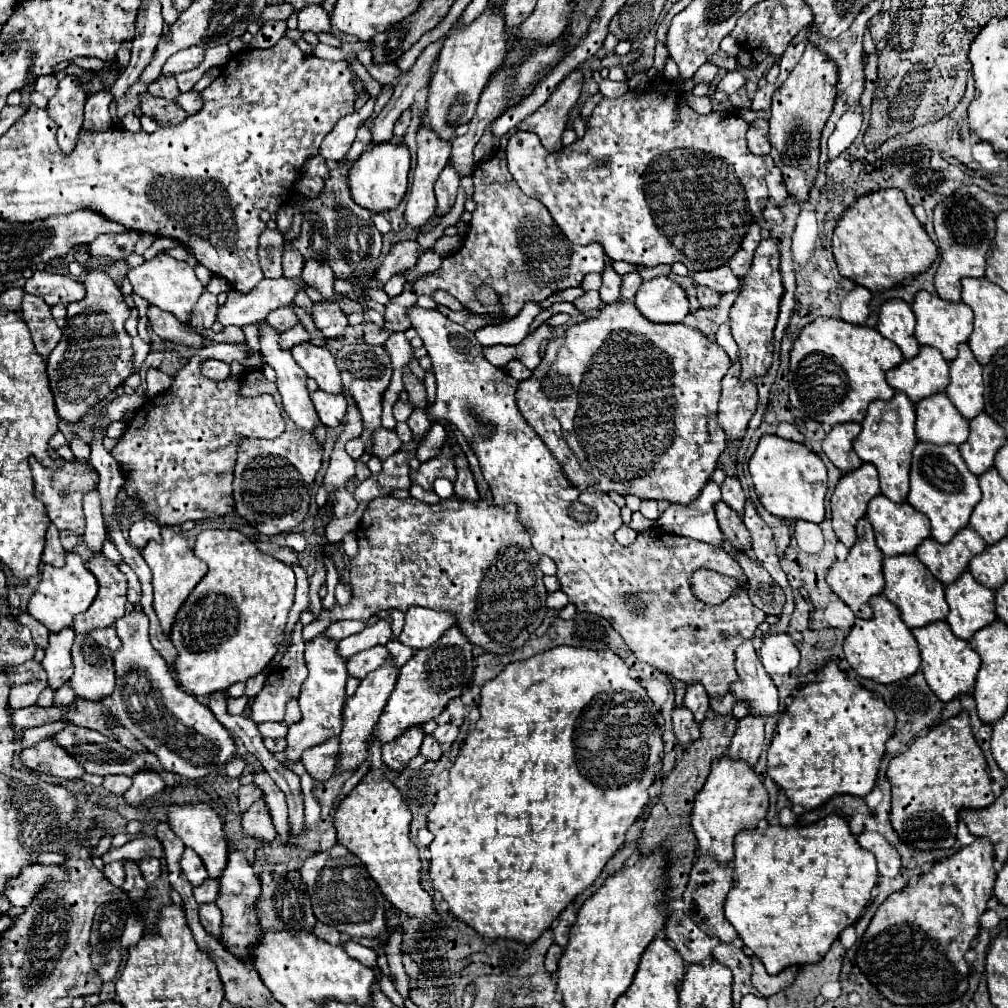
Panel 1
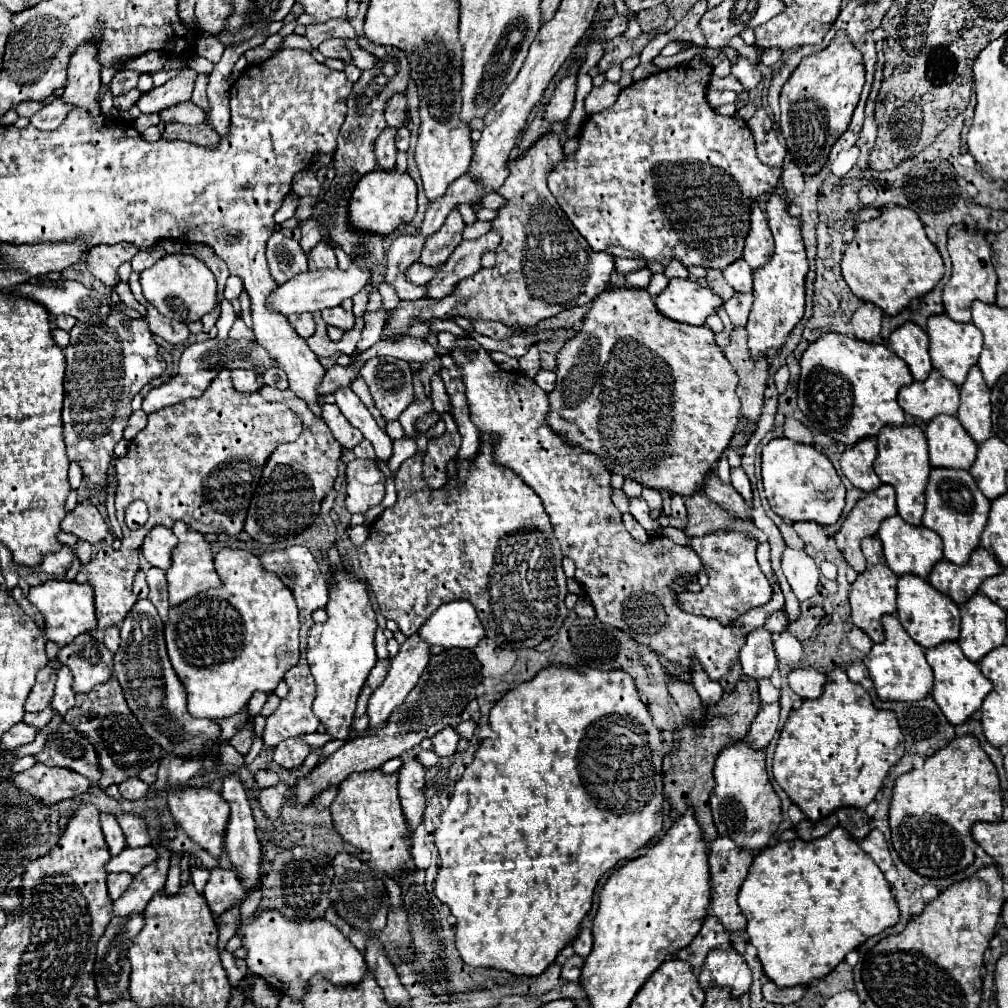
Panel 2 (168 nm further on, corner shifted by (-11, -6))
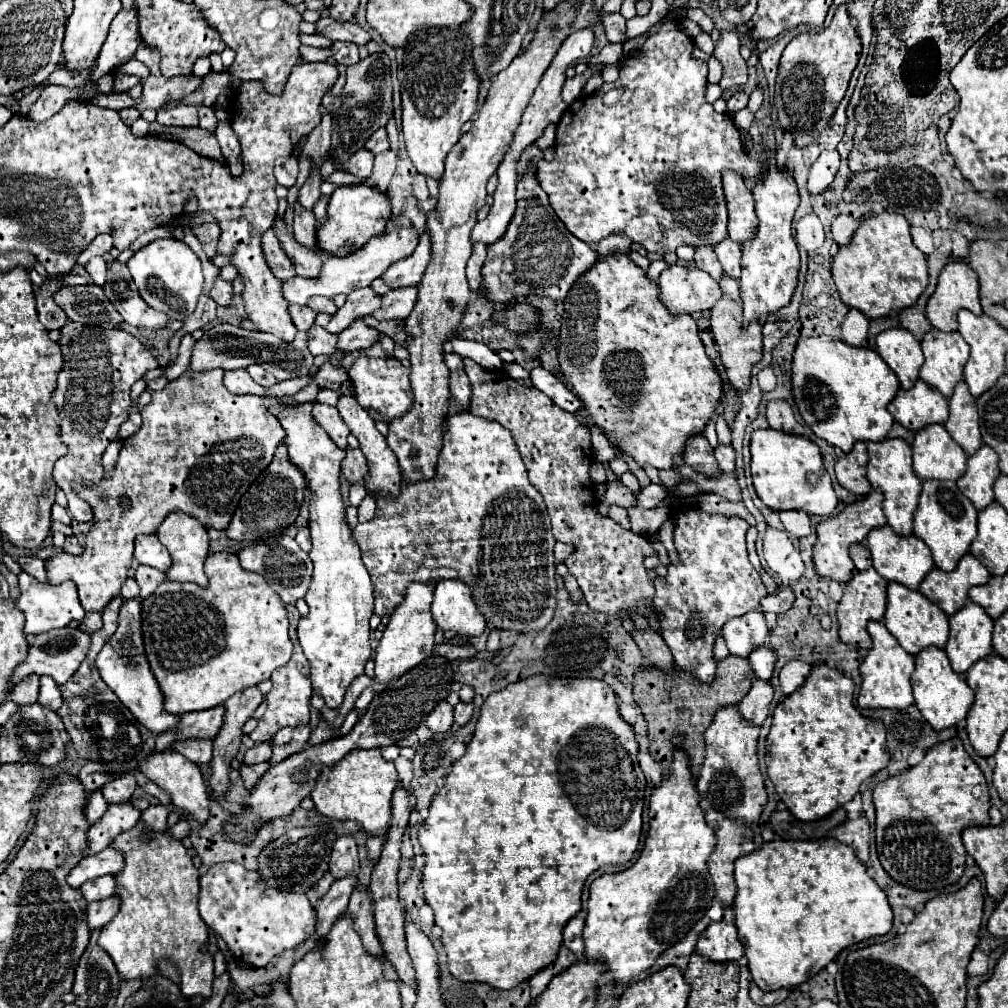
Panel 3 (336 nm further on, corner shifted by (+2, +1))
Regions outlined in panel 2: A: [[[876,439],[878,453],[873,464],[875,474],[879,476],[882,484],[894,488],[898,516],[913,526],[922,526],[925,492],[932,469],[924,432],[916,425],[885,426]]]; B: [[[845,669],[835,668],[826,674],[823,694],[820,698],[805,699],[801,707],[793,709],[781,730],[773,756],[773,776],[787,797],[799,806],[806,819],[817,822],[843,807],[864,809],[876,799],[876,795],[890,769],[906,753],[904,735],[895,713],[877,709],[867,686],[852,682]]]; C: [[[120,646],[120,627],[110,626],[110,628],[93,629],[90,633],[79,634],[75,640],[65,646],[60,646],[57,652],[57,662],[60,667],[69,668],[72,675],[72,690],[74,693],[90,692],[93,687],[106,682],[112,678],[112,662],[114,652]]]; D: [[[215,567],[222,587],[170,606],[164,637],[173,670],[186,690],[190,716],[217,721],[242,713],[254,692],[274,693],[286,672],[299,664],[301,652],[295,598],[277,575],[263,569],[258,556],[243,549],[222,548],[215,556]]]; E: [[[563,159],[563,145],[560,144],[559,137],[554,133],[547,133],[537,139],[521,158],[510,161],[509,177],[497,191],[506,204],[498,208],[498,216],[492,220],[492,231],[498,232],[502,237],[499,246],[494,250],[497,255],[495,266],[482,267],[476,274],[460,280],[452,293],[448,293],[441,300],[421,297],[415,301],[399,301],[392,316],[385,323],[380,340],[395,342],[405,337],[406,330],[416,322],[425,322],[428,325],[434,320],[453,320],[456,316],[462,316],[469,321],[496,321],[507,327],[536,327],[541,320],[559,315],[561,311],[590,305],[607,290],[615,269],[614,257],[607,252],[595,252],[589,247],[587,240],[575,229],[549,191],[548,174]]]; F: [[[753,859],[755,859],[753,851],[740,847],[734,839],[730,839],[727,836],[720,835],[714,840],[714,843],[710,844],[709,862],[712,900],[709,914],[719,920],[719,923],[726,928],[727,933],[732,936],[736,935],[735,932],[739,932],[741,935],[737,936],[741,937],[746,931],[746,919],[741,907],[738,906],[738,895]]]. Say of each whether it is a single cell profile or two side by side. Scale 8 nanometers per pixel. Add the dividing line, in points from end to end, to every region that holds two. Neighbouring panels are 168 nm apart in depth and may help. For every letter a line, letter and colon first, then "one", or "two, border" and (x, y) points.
A: one
B: one
C: two, border (89, 633), (101, 642), (113, 653)
D: one
E: one
F: one

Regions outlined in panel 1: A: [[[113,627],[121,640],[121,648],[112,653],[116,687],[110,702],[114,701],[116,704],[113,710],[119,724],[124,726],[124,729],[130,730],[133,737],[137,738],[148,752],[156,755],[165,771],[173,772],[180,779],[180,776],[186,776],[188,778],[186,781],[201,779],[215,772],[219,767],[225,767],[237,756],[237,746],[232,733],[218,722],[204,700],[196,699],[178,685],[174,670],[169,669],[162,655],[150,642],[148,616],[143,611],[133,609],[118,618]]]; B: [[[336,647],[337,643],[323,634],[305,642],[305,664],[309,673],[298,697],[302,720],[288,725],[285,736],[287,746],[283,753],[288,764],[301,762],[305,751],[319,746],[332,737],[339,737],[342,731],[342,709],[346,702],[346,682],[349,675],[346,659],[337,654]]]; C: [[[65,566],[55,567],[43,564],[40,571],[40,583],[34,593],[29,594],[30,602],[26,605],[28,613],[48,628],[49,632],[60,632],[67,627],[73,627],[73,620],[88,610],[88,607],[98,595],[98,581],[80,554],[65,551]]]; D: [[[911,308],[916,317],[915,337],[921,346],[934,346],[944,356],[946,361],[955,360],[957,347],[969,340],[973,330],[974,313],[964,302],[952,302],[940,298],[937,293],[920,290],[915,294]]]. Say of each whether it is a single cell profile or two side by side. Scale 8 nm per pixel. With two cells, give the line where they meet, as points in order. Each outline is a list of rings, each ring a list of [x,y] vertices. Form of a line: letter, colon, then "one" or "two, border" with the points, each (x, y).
A: one
B: one
C: one
D: one

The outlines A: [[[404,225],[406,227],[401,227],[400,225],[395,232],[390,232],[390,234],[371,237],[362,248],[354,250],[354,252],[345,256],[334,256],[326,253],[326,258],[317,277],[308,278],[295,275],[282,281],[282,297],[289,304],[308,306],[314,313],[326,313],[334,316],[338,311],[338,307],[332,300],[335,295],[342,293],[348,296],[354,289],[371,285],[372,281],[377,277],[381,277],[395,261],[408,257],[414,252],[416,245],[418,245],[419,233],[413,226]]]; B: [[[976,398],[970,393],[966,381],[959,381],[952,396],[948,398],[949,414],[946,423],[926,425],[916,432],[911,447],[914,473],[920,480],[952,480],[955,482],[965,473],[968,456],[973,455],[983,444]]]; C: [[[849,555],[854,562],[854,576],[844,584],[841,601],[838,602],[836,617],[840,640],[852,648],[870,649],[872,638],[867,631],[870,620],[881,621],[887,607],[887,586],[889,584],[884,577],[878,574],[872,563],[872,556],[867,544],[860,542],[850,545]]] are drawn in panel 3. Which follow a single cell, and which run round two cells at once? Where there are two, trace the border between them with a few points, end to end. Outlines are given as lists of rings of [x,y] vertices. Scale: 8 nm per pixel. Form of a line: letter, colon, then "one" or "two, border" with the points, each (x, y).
A: two, border (331, 298), (315, 295), (306, 303), (307, 305)
B: two, border (943, 424), (949, 435), (969, 455)
C: one

